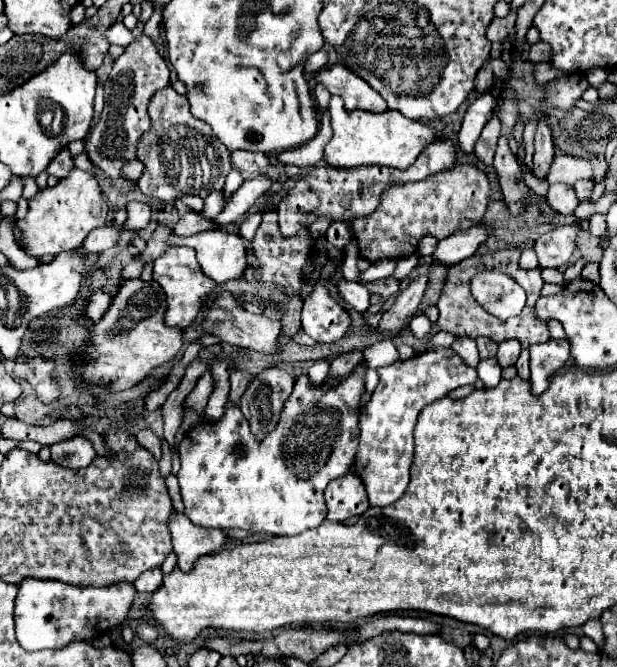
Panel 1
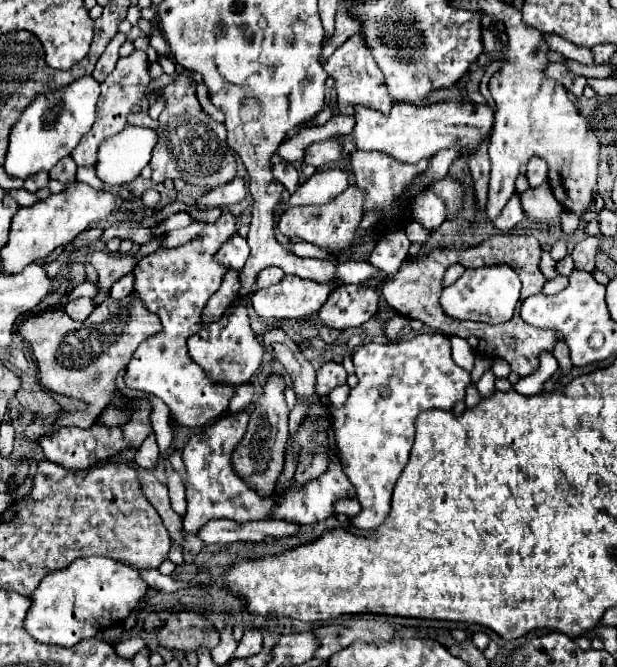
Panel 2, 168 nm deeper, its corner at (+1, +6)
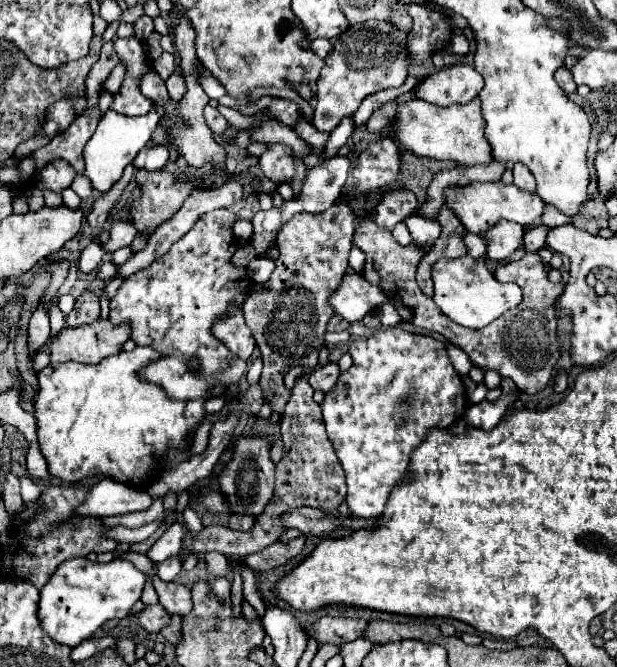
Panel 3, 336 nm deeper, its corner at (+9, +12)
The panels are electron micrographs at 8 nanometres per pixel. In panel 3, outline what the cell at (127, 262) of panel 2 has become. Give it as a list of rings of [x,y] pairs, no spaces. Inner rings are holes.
[[[84,290],[76,304],[74,310],[66,316],[66,324],[68,326],[78,326],[78,324],[90,324],[100,316],[100,304],[98,304],[98,296],[92,294],[90,290]]]

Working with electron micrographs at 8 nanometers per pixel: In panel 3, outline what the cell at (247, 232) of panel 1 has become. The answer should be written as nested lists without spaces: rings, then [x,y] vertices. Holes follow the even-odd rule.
[[[238,220],[236,224],[234,224],[234,236],[238,238],[238,242],[242,242],[242,240],[250,240],[253,234],[253,225],[252,222],[247,220]]]

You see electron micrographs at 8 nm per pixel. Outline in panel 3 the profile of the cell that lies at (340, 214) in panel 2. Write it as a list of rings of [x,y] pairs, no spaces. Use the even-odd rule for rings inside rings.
[[[342,198],[322,214],[292,216],[292,220],[280,228],[280,258],[276,260],[276,270],[266,282],[268,292],[246,298],[244,302],[246,326],[252,330],[264,360],[260,378],[264,400],[280,414],[284,412],[284,404],[290,396],[290,390],[286,390],[282,382],[284,368],[298,364],[312,368],[318,362],[318,352],[324,346],[326,324],[334,314],[328,304],[328,296],[338,288],[348,268],[354,230],[356,214]]]

